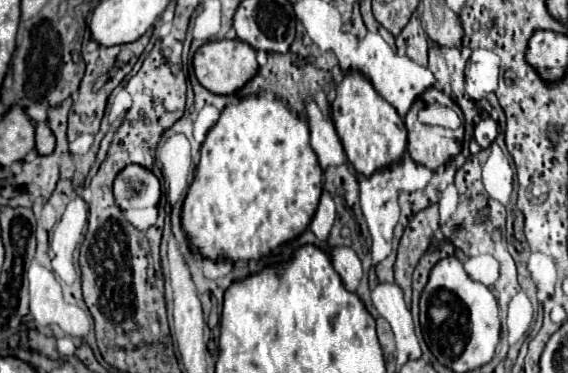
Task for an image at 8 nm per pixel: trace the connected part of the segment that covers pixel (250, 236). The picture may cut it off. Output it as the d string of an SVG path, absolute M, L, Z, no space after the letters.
M257 95L257 97L249 97L249 99L241 99L237 105L229 105L227 109L221 111L219 121L215 123L215 127L207 133L207 139L201 145L201 161L197 165L197 173L193 183L189 185L189 191L183 199L183 207L181 207L181 227L187 233L189 239L189 247L193 253L199 251L201 257L205 259L213 259L213 261L257 261L265 255L269 255L271 251L275 251L277 247L281 247L283 243L287 243L289 239L299 237L311 223L311 217L319 205L319 197L323 191L323 169L317 163L317 155L313 153L311 145L309 145L309 125L305 119L293 115L289 111L289 107L285 107L279 99L267 97L267 95Z

